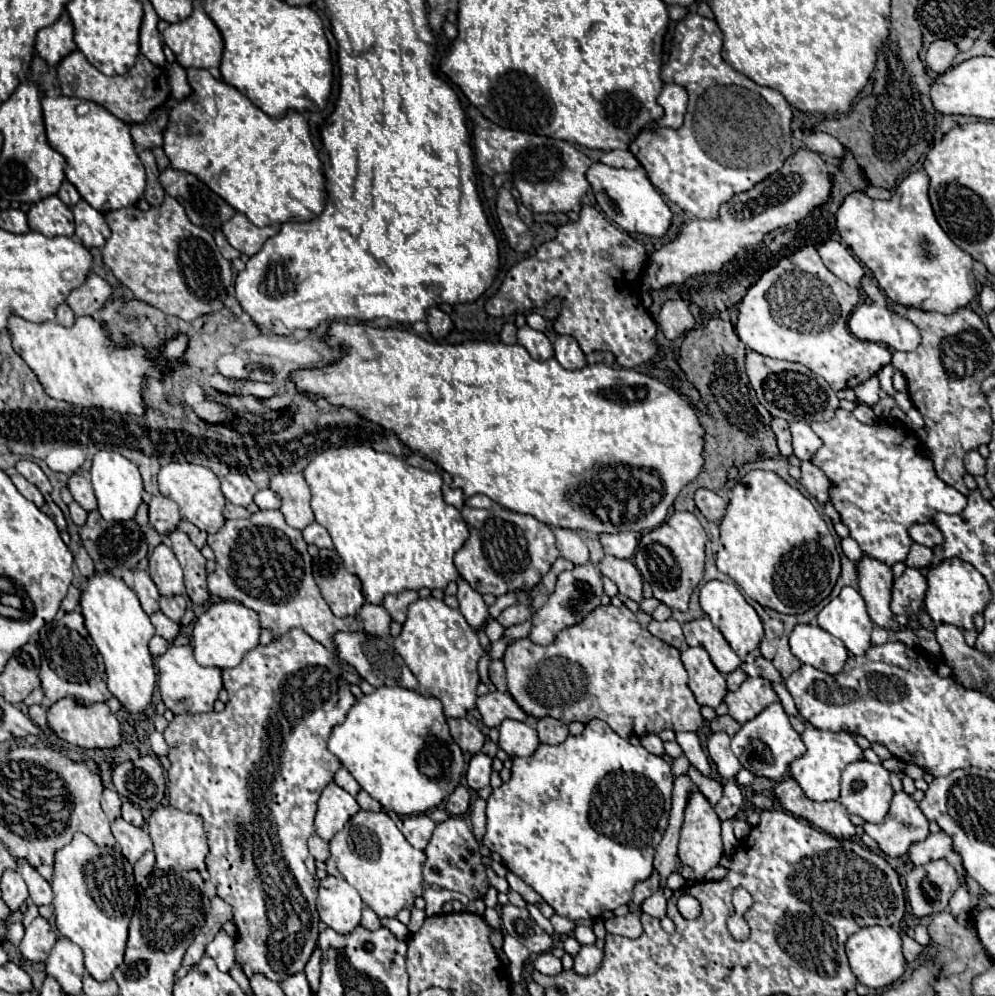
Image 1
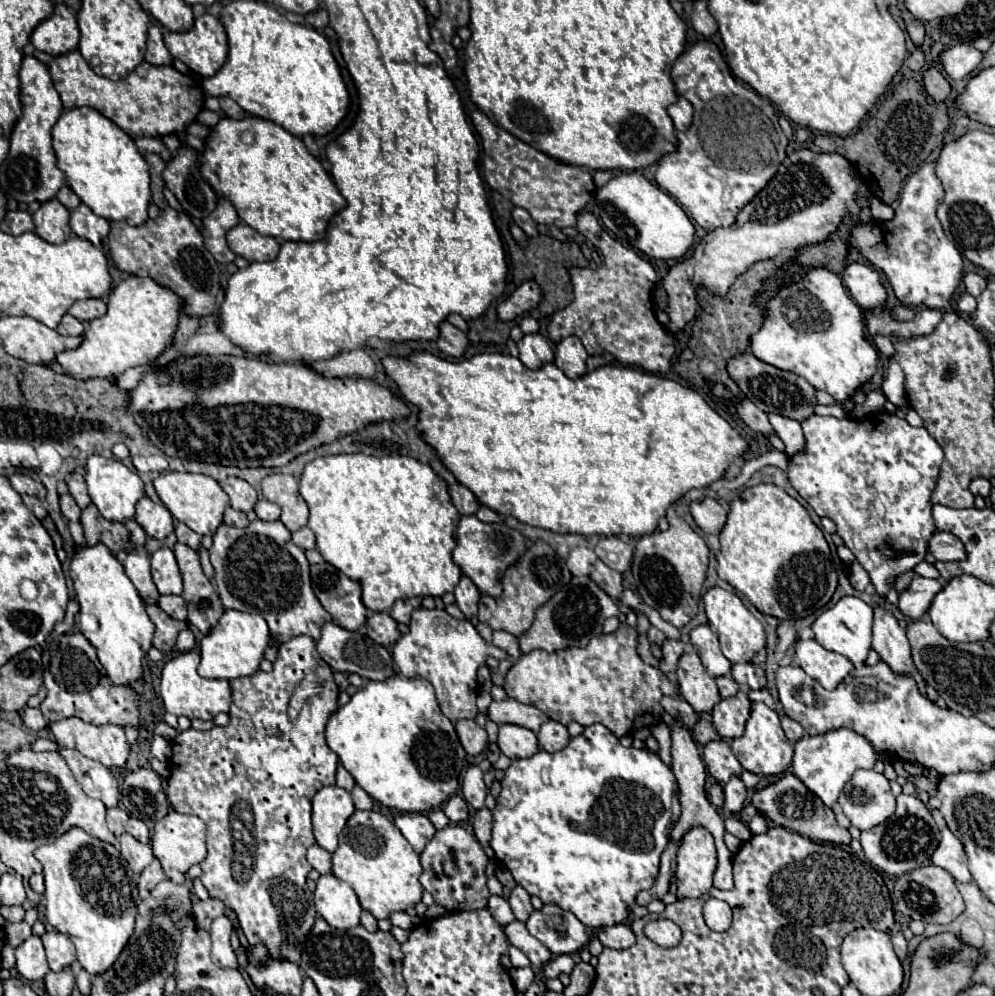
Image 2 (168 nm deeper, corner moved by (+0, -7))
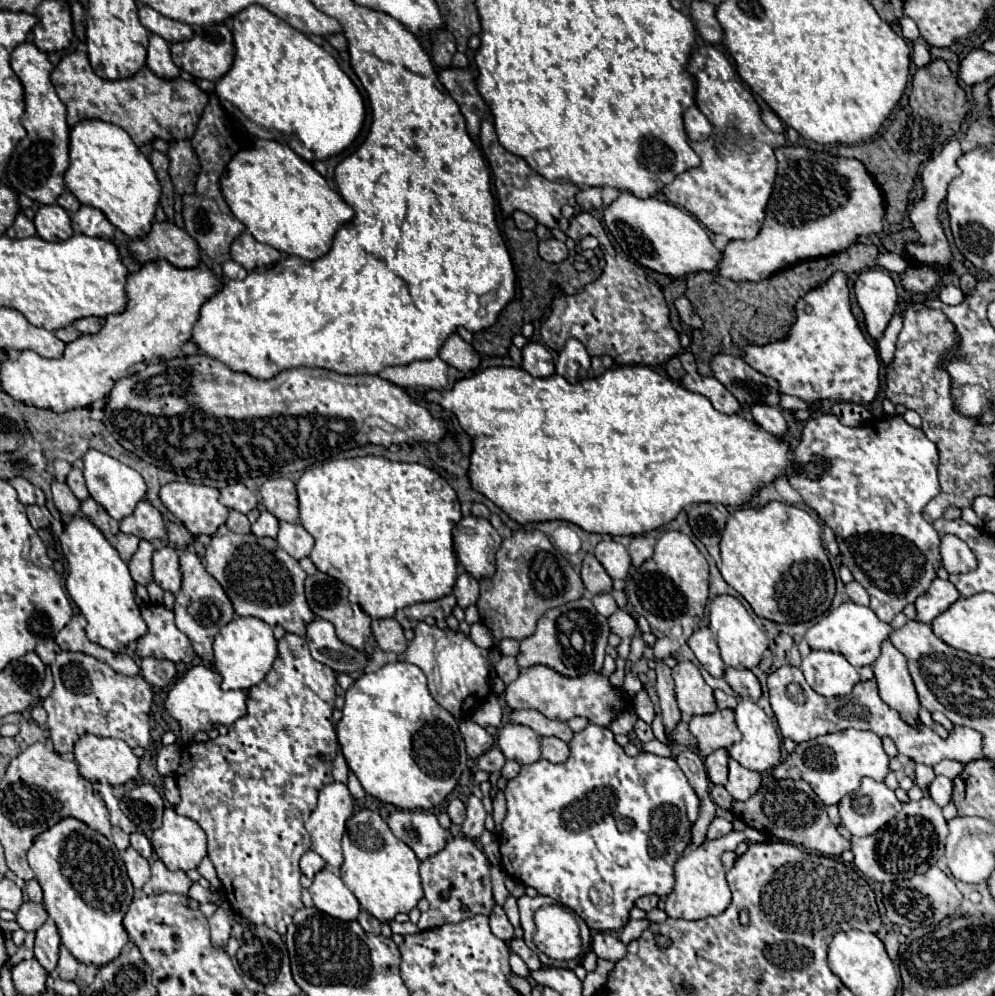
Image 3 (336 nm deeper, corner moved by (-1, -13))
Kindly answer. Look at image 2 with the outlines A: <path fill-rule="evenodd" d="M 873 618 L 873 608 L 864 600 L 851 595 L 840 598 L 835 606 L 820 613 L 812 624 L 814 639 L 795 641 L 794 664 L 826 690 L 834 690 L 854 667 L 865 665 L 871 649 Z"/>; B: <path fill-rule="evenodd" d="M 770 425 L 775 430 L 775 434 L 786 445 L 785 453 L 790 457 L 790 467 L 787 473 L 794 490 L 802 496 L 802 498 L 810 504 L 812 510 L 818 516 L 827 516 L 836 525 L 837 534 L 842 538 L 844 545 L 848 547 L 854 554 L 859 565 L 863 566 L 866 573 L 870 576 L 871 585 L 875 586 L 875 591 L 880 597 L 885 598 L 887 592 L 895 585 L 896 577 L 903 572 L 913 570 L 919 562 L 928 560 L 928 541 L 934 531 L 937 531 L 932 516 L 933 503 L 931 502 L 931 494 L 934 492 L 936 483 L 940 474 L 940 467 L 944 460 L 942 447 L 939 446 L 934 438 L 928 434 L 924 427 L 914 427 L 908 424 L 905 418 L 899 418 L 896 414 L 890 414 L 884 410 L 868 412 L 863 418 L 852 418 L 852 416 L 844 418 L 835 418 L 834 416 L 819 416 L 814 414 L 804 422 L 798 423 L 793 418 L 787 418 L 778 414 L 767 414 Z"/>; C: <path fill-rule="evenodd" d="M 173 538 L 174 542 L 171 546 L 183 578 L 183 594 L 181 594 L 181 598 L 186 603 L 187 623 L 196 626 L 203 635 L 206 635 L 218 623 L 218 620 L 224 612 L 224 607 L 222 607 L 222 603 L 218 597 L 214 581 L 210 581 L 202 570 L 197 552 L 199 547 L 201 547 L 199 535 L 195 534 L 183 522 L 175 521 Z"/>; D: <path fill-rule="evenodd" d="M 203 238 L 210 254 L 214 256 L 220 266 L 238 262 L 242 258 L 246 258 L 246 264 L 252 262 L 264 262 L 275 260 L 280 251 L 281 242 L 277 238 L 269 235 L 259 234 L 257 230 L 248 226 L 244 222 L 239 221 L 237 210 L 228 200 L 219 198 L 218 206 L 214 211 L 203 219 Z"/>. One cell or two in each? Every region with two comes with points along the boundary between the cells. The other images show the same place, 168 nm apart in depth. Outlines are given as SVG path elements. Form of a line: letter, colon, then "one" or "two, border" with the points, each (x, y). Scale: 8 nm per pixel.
A: two, border (814, 639), (827, 649), (843, 654), (855, 666)
B: two, border (801, 423), (801, 430), (805, 438), (805, 449), (802, 454), (796, 454), (791, 459)
C: two, border (174, 540), (176, 539), (197, 550)
D: two, border (239, 221), (225, 235), (227, 245), (238, 259)

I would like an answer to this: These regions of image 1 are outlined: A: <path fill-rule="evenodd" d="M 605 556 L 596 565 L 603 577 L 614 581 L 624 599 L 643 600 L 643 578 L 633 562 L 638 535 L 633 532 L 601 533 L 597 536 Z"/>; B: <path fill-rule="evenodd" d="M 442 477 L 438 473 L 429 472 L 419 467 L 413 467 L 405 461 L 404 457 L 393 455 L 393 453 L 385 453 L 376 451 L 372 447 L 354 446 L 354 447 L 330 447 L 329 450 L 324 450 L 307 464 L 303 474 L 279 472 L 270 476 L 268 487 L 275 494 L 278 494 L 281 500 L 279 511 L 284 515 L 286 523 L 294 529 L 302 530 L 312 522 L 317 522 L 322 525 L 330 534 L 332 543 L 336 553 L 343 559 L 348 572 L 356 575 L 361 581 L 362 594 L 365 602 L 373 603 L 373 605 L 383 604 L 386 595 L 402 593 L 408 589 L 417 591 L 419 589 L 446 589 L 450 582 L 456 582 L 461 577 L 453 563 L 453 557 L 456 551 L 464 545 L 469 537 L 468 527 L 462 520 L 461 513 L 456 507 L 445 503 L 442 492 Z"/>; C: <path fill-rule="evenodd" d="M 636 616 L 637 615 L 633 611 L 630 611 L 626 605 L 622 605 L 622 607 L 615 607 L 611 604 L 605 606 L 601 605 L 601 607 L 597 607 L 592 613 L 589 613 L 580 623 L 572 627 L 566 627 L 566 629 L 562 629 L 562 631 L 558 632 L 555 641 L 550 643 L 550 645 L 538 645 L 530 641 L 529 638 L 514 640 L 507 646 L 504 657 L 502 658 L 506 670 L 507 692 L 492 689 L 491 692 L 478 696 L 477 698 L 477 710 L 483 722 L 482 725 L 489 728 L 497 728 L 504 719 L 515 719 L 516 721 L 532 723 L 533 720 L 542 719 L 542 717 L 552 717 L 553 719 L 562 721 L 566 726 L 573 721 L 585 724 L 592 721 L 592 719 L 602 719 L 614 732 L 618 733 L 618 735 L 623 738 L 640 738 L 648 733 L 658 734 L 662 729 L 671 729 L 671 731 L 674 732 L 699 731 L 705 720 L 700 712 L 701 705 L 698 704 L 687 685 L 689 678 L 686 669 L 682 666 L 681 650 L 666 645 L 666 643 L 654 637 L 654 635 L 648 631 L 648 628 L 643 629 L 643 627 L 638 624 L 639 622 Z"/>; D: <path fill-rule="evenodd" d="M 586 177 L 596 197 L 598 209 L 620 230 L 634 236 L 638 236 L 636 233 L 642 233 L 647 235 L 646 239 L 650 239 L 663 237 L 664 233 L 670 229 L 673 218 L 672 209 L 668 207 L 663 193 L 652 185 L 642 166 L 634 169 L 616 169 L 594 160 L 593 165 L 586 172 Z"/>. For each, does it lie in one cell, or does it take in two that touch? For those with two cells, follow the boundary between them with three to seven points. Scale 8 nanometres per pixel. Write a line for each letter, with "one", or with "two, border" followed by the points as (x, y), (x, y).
A: two, border (605, 555), (610, 554), (618, 558), (632, 560)
B: two, border (303, 474), (302, 476), (310, 492), (310, 508), (315, 521)
C: two, border (507, 691), (519, 705), (533, 719)
D: one

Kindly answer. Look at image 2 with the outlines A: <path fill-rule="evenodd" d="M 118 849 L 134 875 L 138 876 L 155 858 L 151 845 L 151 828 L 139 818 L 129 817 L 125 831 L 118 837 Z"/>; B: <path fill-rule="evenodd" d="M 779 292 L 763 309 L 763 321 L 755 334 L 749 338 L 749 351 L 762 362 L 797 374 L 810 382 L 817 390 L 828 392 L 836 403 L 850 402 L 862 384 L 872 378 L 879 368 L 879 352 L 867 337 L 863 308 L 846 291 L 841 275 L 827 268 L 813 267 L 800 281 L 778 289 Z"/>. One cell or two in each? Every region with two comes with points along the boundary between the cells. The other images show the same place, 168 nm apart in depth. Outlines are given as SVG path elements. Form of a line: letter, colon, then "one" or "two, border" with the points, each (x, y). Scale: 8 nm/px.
A: two, border (124, 831), (130, 833), (143, 843), (150, 843)
B: one

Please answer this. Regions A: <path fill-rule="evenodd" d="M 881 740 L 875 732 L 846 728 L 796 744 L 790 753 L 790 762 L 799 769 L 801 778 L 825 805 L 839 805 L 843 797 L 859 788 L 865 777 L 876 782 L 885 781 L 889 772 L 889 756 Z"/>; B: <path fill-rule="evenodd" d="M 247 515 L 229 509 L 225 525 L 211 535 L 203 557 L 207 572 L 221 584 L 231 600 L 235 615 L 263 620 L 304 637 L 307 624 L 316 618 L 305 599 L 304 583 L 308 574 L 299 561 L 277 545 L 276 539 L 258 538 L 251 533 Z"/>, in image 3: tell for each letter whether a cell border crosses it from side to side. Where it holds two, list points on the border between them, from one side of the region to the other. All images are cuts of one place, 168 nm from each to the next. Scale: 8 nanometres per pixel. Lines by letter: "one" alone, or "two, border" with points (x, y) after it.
A: one
B: two, border (225, 525), (237, 533), (250, 533)

